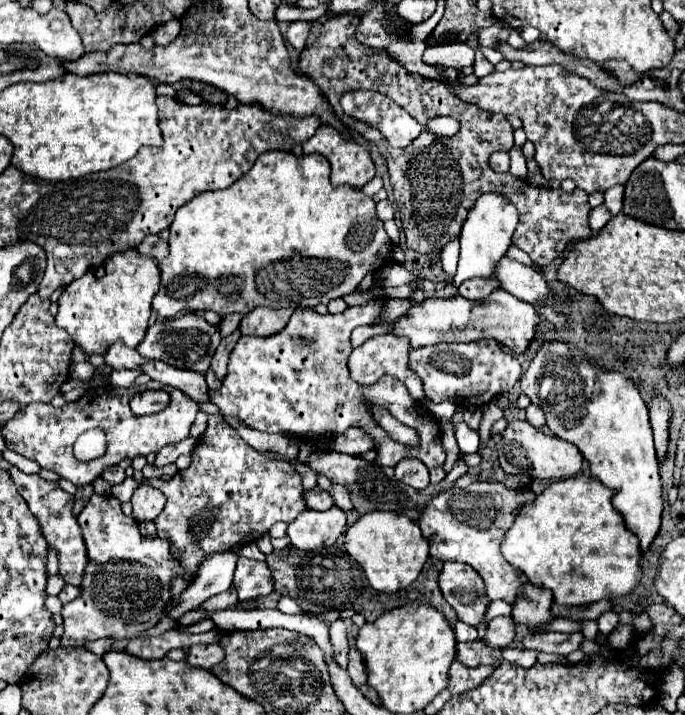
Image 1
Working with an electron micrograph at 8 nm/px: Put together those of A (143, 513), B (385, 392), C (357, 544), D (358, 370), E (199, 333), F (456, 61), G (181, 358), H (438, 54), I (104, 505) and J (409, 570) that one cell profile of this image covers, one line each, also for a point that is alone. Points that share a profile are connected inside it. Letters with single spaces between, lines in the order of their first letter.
A
B
C J
D
E G
F H
I

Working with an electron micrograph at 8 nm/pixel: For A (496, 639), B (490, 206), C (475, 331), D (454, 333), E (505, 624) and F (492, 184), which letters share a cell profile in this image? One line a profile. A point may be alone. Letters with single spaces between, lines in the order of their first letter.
A E
B
C D
F

